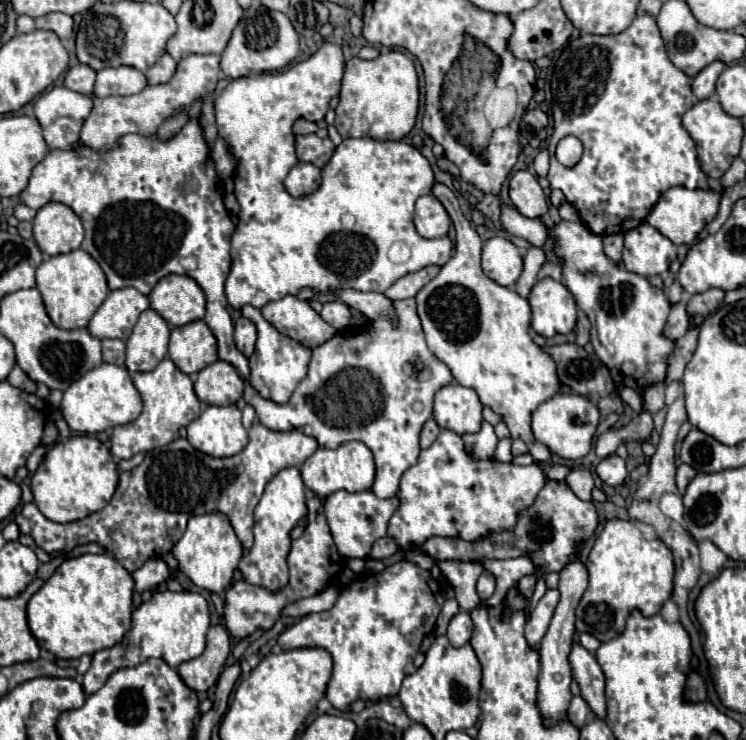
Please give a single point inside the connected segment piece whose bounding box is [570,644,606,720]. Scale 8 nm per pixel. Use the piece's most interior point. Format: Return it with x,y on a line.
587,672

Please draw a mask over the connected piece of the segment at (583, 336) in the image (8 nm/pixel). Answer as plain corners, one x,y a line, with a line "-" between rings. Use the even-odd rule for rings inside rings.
578,312
578,322
576,322
576,344
578,346
584,346
588,342
588,334
590,334
590,322
588,318

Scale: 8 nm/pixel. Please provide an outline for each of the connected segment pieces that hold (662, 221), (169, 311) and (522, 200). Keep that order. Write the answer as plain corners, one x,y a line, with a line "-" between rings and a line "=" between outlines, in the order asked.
676,186
664,192
664,196
660,196
656,206
648,214
646,222
652,224
658,232
664,232
664,236
668,236
668,240
672,240
676,246
682,246
682,244
690,244
698,236
698,232
716,218
718,204
720,204
720,186
716,188
716,192
714,190
686,190
=
164,276
148,298
150,308
172,326
184,326
188,322
202,320
206,314
204,292
190,276
=
518,170
510,178
510,202
526,218
538,218
548,212
546,196
538,180
528,170

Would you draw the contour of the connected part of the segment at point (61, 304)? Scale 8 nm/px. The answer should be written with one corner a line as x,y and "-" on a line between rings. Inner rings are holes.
84,250
52,256
46,262
42,262
36,270
36,288
42,294
50,320
64,330
86,328
96,308
100,308
100,304
106,300
110,292
100,264

